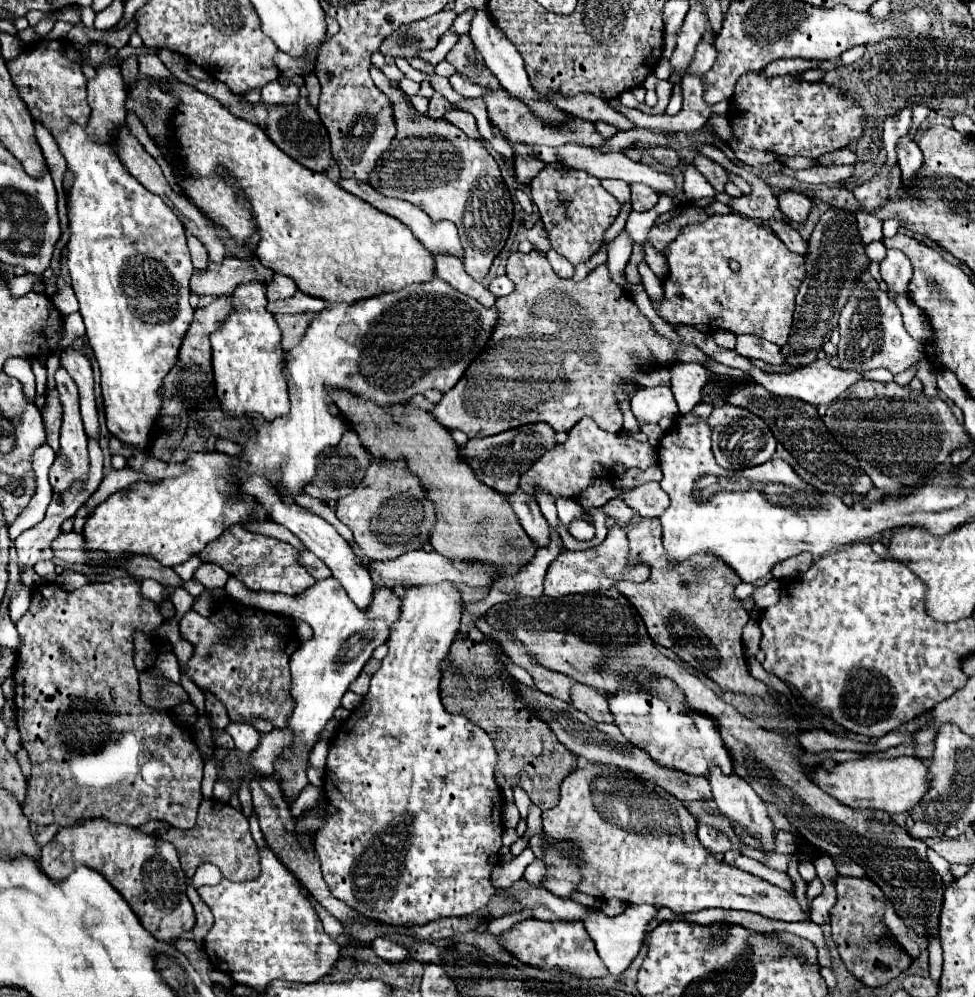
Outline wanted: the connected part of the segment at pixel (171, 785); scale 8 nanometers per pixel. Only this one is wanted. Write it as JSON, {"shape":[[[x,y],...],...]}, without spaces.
{"shape":[[[114,577],[112,581],[104,583],[90,583],[74,591],[62,589],[58,583],[40,583],[32,591],[32,603],[30,609],[16,621],[16,629],[20,635],[20,647],[18,647],[18,661],[14,669],[14,703],[16,703],[16,721],[18,721],[18,731],[22,739],[22,747],[28,751],[30,761],[32,761],[32,773],[30,779],[26,781],[26,799],[22,803],[22,813],[32,821],[32,823],[58,823],[58,825],[72,825],[80,819],[88,817],[106,817],[114,823],[124,823],[124,825],[144,825],[152,819],[162,819],[168,821],[172,827],[178,829],[190,829],[196,823],[196,813],[202,803],[202,791],[200,791],[200,781],[202,781],[202,769],[204,769],[204,757],[194,743],[194,737],[190,731],[178,727],[172,721],[172,715],[162,709],[152,709],[142,703],[140,691],[138,691],[138,671],[134,667],[134,633],[146,633],[152,637],[152,633],[164,623],[164,615],[160,607],[140,595],[140,583],[132,577]]]}

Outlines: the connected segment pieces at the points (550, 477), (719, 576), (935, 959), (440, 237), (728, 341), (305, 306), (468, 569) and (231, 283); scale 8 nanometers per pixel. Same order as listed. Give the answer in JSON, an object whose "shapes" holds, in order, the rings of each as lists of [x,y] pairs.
{"shapes":[[[[582,419],[576,423],[576,427],[570,429],[570,437],[566,443],[556,445],[554,449],[546,451],[520,479],[520,489],[530,495],[538,497],[534,485],[538,485],[544,493],[550,493],[554,499],[576,499],[580,493],[584,493],[590,485],[604,481],[610,471],[616,465],[622,465],[624,469],[648,469],[656,463],[656,447],[650,443],[640,443],[632,437],[620,437],[602,431],[592,419]]],[[[610,499],[602,509],[608,517],[614,517],[618,525],[628,529],[628,559],[632,563],[646,563],[650,567],[648,581],[616,581],[614,589],[628,597],[628,601],[638,609],[652,639],[672,649],[682,661],[710,677],[722,689],[768,699],[768,687],[754,679],[748,671],[748,661],[740,639],[744,625],[750,621],[750,613],[740,601],[734,599],[734,587],[740,583],[738,575],[730,567],[724,567],[724,563],[720,563],[720,559],[714,555],[694,555],[684,563],[672,565],[668,559],[664,559],[662,531],[656,519],[642,519],[636,527],[628,525],[632,519],[632,509],[622,499]]],[[[932,935],[928,941],[928,951],[930,951],[930,977],[934,981],[940,979],[942,973],[942,947],[938,935]]],[[[340,179],[338,185],[340,185],[342,189],[346,189],[348,193],[360,197],[362,201],[370,203],[374,209],[378,209],[378,211],[382,211],[382,213],[398,219],[400,223],[404,223],[404,225],[412,231],[412,235],[414,235],[430,253],[448,253],[448,255],[454,255],[454,257],[460,257],[460,259],[464,257],[464,249],[462,249],[462,245],[460,245],[458,231],[456,231],[456,227],[454,227],[452,223],[448,223],[448,221],[432,223],[432,221],[424,215],[424,211],[420,211],[420,207],[414,207],[414,205],[410,205],[410,203],[406,203],[406,201],[398,201],[398,199],[384,197],[384,195],[376,193],[370,185],[362,185],[362,183],[356,183],[356,181],[346,181],[346,179]]],[[[724,329],[714,331],[714,341],[716,341],[720,347],[724,347],[724,349],[734,349],[734,345],[736,345],[736,337],[734,337],[732,333],[724,331]]],[[[296,291],[294,297],[290,299],[284,299],[284,301],[268,302],[267,310],[272,314],[300,314],[304,311],[322,311],[324,307],[328,307],[330,303],[324,301],[324,299],[316,299],[316,297],[310,297],[302,291]]],[[[408,551],[400,559],[392,561],[370,561],[366,565],[370,577],[374,583],[400,589],[400,587],[412,587],[412,585],[426,585],[426,583],[438,583],[438,581],[452,581],[456,585],[466,583],[470,587],[486,587],[492,583],[492,571],[488,567],[476,567],[476,563],[456,563],[456,559],[446,559],[438,555],[436,551]]],[[[224,259],[222,263],[208,263],[206,271],[194,271],[190,279],[190,291],[196,295],[228,295],[236,285],[246,281],[270,281],[274,271],[270,267],[262,267],[256,259],[250,267],[236,267],[236,259]]]]}

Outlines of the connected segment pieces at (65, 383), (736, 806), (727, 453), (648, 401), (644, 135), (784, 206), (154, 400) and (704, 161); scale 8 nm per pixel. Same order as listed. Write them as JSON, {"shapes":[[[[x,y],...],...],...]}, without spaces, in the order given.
{"shapes":[[[[62,367],[56,371],[56,391],[60,395],[64,415],[62,415],[62,429],[60,429],[60,449],[50,467],[50,485],[52,485],[54,493],[62,493],[62,491],[70,489],[70,485],[74,485],[74,483],[88,481],[90,463],[88,463],[88,437],[84,433],[82,419],[80,419],[80,407],[78,407],[78,389],[76,389],[76,383],[72,381],[72,377]]],[[[712,767],[706,779],[712,787],[716,807],[732,821],[744,823],[744,827],[748,827],[748,831],[752,831],[752,835],[760,839],[764,851],[772,851],[772,825],[768,823],[764,801],[756,795],[756,791],[740,775],[724,775],[720,767]]],[[[722,405],[712,411],[708,417],[708,425],[712,429],[712,451],[720,467],[724,469],[744,469],[744,467],[756,467],[772,459],[776,451],[776,439],[768,425],[754,415],[748,409],[734,407],[734,405]]],[[[654,387],[654,389],[640,389],[630,401],[632,413],[636,419],[644,423],[656,423],[654,419],[678,419],[680,411],[674,401],[674,395],[668,387]]],[[[648,129],[620,130],[603,146],[602,151],[606,153],[622,152],[629,144],[636,142],[668,145],[668,135],[660,135],[660,133],[654,133]]],[[[784,191],[778,197],[778,205],[788,219],[794,223],[804,223],[812,207],[812,199],[800,191]]],[[[70,121],[64,131],[52,129],[50,133],[66,159],[68,171],[74,175],[68,187],[70,239],[66,243],[66,265],[86,325],[86,339],[100,365],[108,431],[124,443],[134,445],[136,451],[144,451],[150,441],[150,431],[158,421],[160,383],[176,361],[180,337],[184,337],[194,313],[188,303],[188,279],[194,267],[184,225],[160,195],[150,193],[132,177],[108,143],[100,143],[88,133],[86,125]]],[[[698,153],[694,157],[694,165],[710,181],[710,185],[716,189],[716,193],[724,191],[724,183],[728,181],[728,175],[726,175],[726,171],[724,171],[724,167],[720,163],[716,163],[716,161],[704,157],[702,153]]]]}

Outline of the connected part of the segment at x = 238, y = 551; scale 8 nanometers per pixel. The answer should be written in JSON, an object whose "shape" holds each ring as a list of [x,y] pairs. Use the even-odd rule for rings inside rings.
{"shape":[[[228,527],[228,531],[220,535],[220,539],[208,543],[208,547],[200,551],[200,557],[206,563],[216,563],[224,567],[230,575],[238,577],[248,589],[254,591],[280,591],[288,595],[298,595],[312,583],[316,583],[312,575],[298,565],[296,549],[292,545],[272,537],[264,537],[260,533],[252,533],[244,527]]]}

